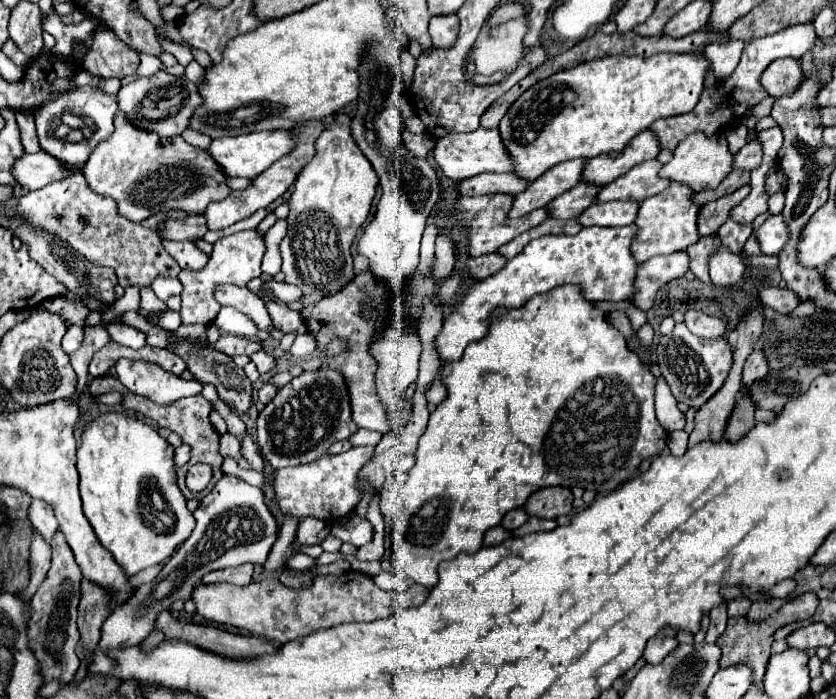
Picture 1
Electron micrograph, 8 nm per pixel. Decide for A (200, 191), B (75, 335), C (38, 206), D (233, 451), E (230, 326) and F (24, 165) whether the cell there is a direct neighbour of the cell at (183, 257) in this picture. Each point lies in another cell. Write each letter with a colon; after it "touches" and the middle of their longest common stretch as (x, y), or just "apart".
A: apart
B: apart
C: touches (170, 255)
D: apart
E: apart
F: apart

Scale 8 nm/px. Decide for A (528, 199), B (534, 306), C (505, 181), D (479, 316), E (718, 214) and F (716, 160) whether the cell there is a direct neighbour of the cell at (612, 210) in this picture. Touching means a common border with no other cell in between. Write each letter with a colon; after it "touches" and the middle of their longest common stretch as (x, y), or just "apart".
A: apart
B: apart
C: apart
D: touches (608, 226)
E: apart
F: apart

